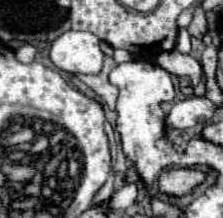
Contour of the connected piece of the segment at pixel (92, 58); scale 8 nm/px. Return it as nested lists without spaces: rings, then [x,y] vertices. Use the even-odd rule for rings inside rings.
[[[69,30],[51,46],[53,64],[69,74],[99,74],[105,54],[99,48],[99,38],[91,32]]]

